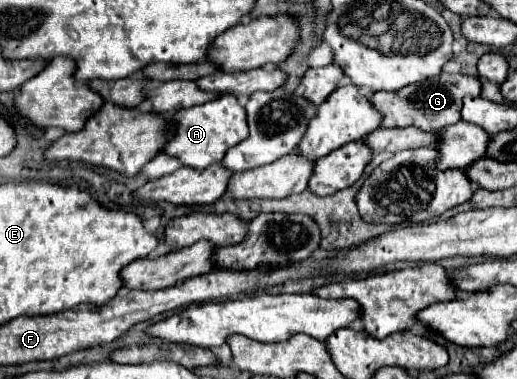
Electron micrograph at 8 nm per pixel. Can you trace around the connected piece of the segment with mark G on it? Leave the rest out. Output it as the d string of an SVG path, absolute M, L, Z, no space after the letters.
M442 73L440 77L434 77L430 81L422 81L418 85L406 85L398 91L378 91L378 93L370 93L368 101L382 113L382 127L394 129L394 127L418 127L424 133L438 133L440 129L454 125L460 119L460 109L462 109L462 99L470 95L470 97L478 97L480 95L480 81L476 77L468 77L468 75L446 75Z

